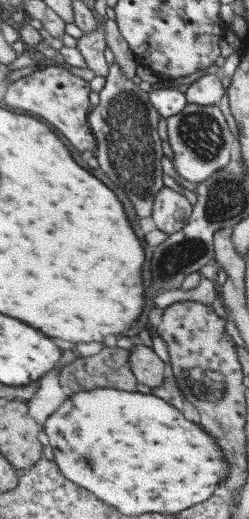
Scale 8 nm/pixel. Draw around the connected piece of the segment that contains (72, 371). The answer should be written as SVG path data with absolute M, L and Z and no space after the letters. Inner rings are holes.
M103 347L99 352L91 356L78 356L67 364L63 364L58 371L59 383L62 392L70 397L81 390L89 391L91 389L105 387L130 391L135 389L136 379L131 375L128 362L130 351L122 348Z

